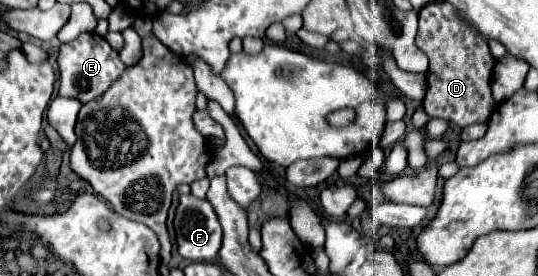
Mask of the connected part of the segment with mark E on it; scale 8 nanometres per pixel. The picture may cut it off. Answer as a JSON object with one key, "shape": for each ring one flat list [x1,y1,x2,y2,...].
{"shape":[[95,32,81,34,73,42,61,46,61,52,59,52,59,72,61,72,59,94,75,96,81,102,95,100,113,86,115,78,119,78,123,74,123,70,125,70,125,64,121,62,119,52,115,52,103,36,99,36]]}

